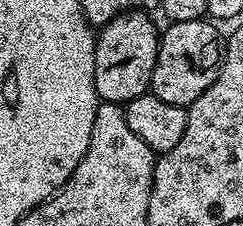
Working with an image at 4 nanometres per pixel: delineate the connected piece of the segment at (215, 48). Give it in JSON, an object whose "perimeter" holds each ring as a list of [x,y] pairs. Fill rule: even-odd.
{"perimeter":[[[209,19],[175,21],[166,26],[157,43],[151,91],[163,99],[163,103],[187,107],[199,99],[199,95],[203,95],[203,91],[207,91],[207,87],[211,87],[219,75],[223,60],[223,33],[221,37],[217,30],[220,28]]]}

